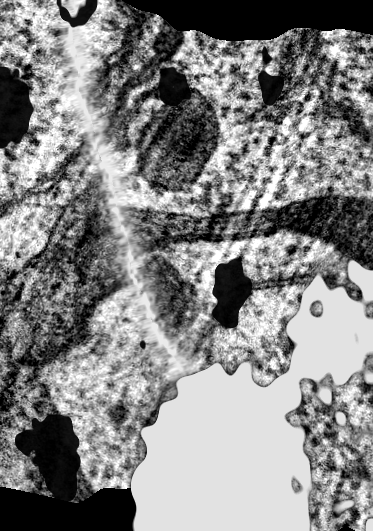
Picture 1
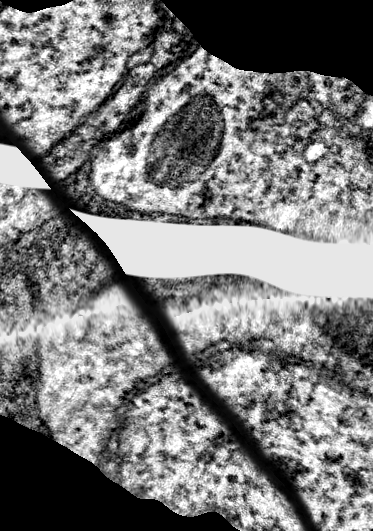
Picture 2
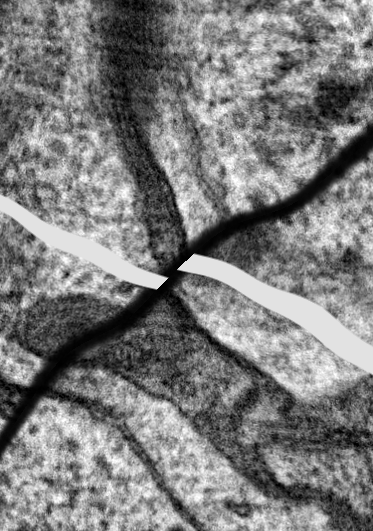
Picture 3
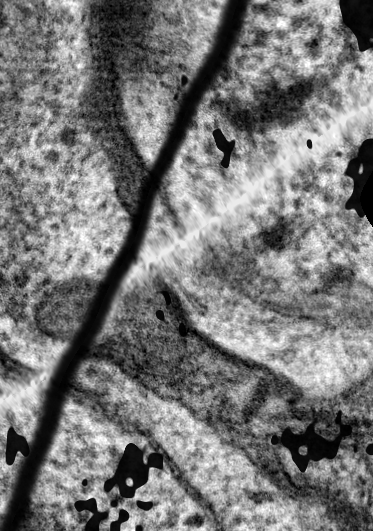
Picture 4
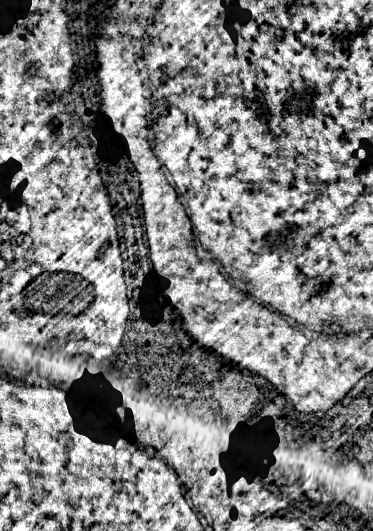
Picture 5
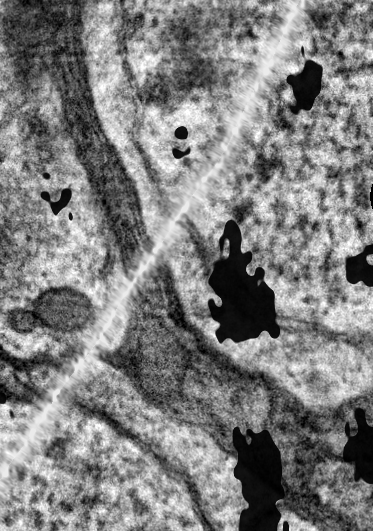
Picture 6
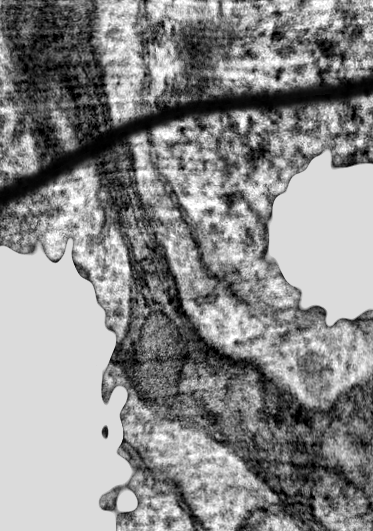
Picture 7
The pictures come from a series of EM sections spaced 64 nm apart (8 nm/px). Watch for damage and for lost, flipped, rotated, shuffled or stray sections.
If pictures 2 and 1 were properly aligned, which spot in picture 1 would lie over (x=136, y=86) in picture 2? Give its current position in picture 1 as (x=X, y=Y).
(x=116, y=87)

